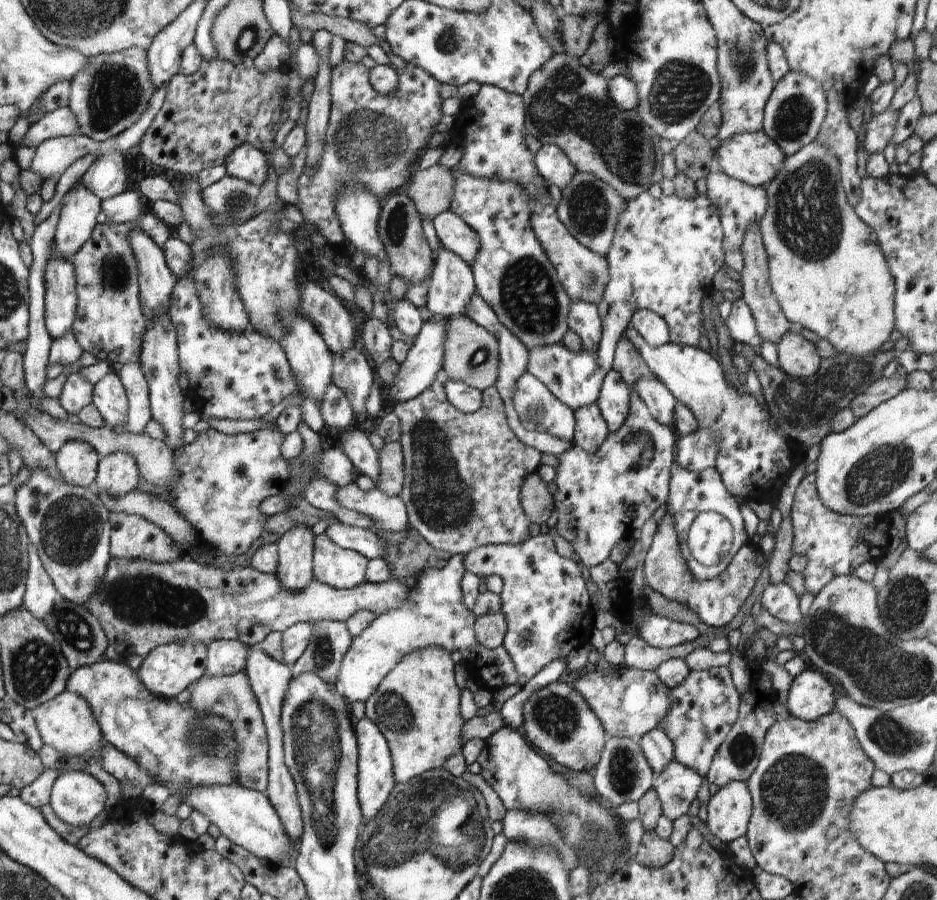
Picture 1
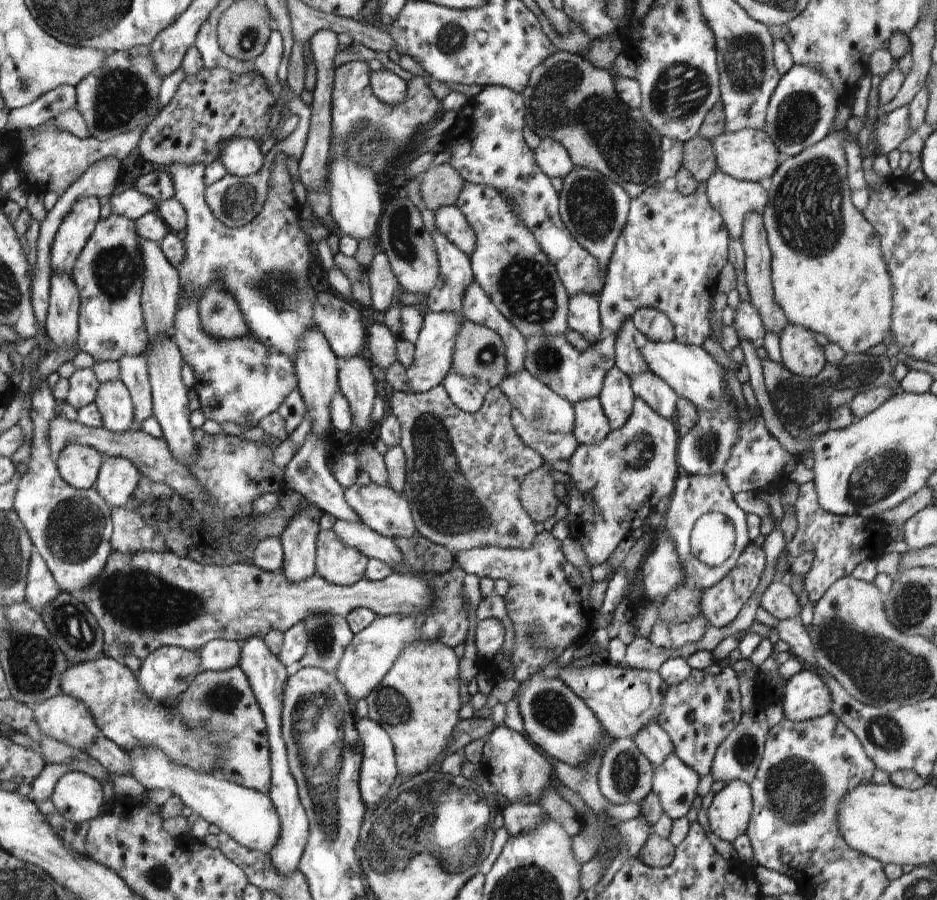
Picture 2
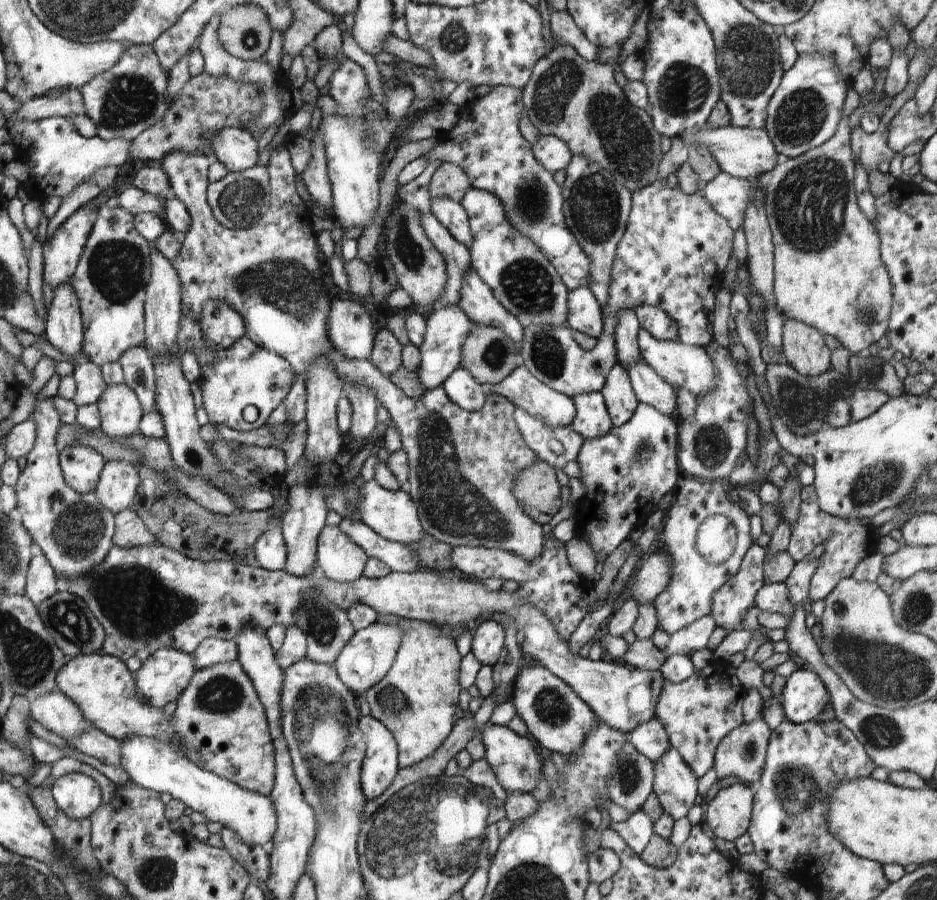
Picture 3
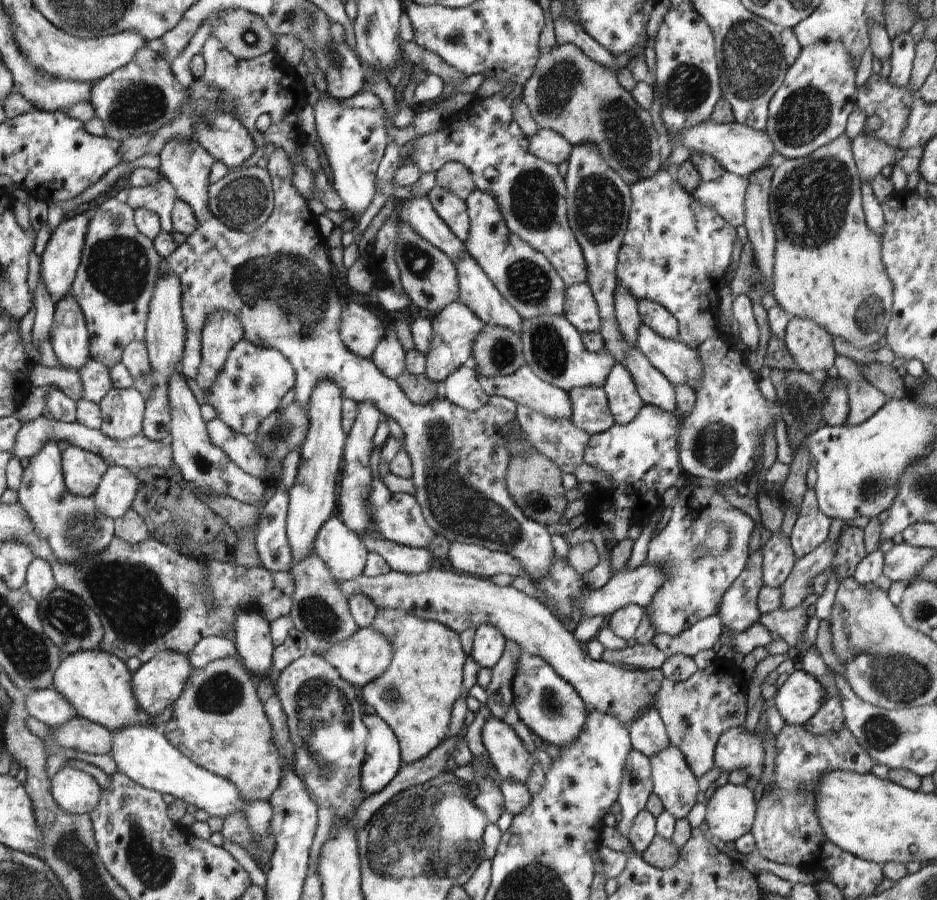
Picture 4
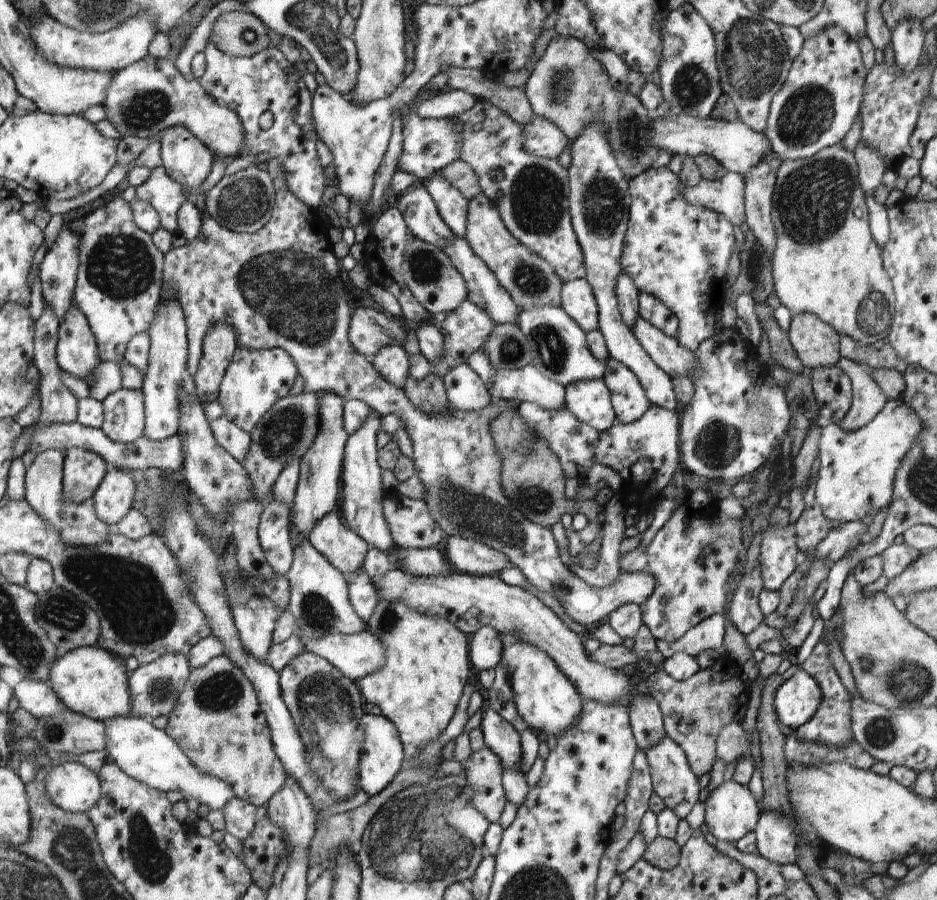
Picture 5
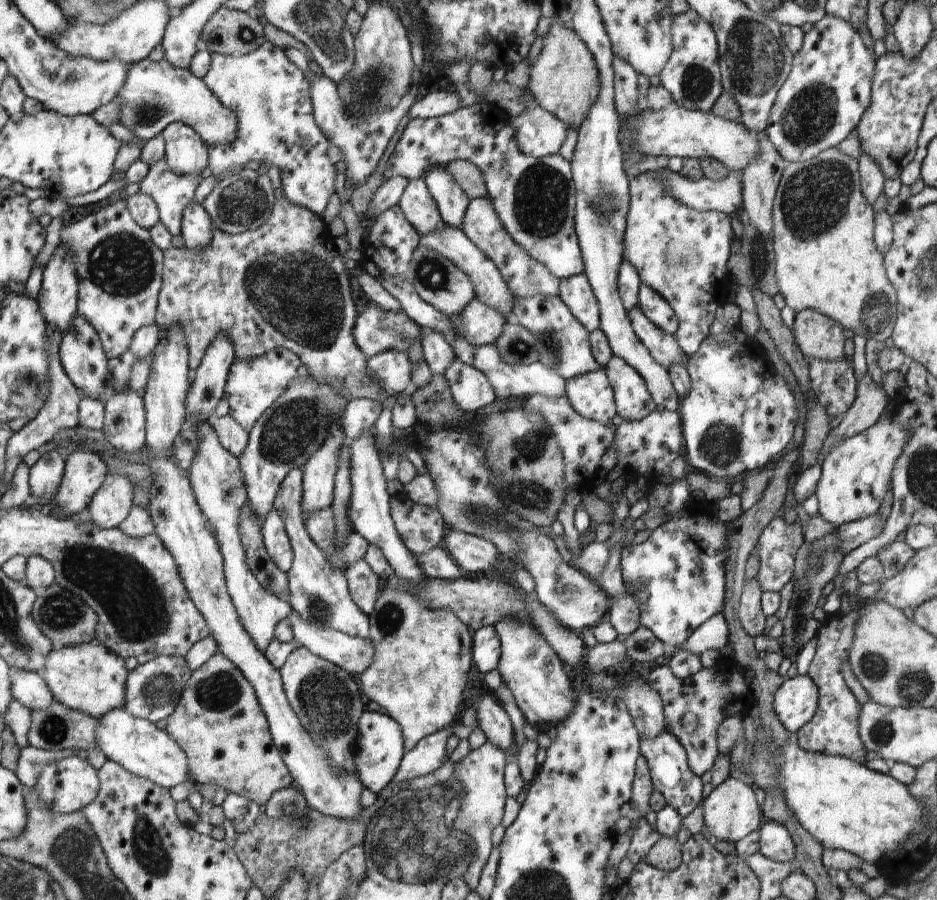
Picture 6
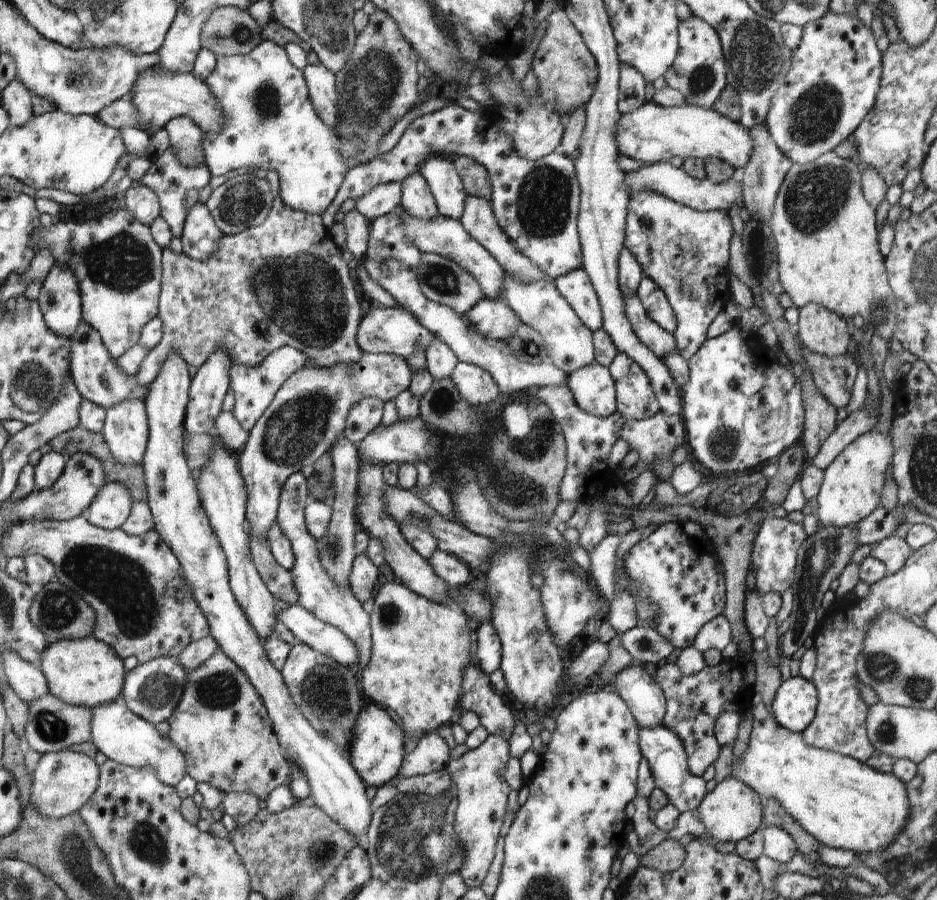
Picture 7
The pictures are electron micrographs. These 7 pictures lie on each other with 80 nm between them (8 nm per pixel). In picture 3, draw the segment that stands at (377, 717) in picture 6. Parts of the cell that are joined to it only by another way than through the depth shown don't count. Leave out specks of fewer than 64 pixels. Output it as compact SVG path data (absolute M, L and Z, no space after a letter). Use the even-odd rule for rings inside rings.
M364 716L360 729L367 738L367 759L363 761L363 793L368 800L383 795L398 772L398 746L392 732L374 716Z

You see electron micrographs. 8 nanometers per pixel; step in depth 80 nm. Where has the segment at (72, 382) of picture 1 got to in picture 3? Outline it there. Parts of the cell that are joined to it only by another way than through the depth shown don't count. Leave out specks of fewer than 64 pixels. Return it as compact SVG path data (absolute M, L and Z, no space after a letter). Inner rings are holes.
M91 361L84 362L75 367L72 376L76 382L76 394L73 399L76 407L99 403L104 391L107 390L103 369Z

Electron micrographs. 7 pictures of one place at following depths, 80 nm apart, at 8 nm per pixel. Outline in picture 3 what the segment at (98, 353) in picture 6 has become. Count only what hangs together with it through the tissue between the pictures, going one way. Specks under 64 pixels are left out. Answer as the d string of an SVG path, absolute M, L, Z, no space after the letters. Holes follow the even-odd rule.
M70 282L53 290L53 300L48 308L44 332L47 342L60 356L71 357L84 346L84 322L76 292Z

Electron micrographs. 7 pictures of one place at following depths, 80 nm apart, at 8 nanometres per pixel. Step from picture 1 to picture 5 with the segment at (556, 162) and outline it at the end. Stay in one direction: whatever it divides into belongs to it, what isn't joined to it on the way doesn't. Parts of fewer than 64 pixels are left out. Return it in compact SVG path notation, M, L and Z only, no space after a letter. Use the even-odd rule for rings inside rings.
M537 115L522 129L525 134L523 144L535 157L558 159L570 143L558 125Z

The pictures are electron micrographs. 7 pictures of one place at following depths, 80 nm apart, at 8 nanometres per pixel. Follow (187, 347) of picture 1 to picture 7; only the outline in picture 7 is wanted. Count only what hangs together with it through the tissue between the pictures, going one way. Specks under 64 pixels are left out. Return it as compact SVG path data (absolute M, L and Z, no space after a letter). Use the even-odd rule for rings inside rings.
M288 346L281 347L279 351L268 356L263 363L258 364L256 367L248 368L248 366L232 362L232 394L234 394L234 398L236 399L232 414L234 414L234 418L236 418L236 421L246 433L249 434L252 428L263 417L264 412L267 411L272 400L279 393L279 389L295 375L298 368L305 366L306 355L306 353L300 352L299 349Z

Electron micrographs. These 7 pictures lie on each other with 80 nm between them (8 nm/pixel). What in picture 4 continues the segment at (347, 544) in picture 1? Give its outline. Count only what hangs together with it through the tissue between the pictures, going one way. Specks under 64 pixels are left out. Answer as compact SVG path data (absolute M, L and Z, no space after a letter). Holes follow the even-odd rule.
M372 534L361 536L368 552L380 554L391 570L408 573L422 574L432 568L432 562L436 560L428 548L415 548L400 546L383 538L376 538Z

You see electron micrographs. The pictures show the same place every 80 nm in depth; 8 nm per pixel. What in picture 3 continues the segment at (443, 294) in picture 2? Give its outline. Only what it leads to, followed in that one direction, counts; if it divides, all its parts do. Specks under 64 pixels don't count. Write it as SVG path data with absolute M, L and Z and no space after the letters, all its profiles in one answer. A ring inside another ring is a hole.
M432 212L428 214L419 214L418 220L422 224L424 233L428 240L435 245L435 248L447 260L449 270L449 285L443 299L437 303L437 307L449 306L450 304L459 304L460 288L463 287L463 280L466 278L468 268L471 268L471 254L469 249L460 244L458 240L434 216Z

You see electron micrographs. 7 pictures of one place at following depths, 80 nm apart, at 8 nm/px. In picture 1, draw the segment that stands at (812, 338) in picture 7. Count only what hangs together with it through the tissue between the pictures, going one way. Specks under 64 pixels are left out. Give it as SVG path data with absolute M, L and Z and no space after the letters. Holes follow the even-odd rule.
M788 331L777 344L778 366L790 376L807 379L821 366L816 345L800 333Z

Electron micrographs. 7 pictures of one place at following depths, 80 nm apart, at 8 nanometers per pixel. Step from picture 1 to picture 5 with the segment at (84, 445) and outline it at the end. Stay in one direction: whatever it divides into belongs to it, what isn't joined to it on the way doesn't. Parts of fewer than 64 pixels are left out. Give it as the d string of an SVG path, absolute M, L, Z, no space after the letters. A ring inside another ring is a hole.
M72 447L65 450L63 497L71 503L92 499L109 467L99 454Z

